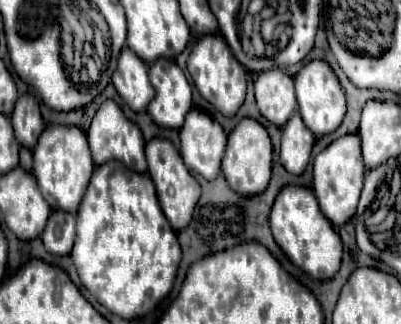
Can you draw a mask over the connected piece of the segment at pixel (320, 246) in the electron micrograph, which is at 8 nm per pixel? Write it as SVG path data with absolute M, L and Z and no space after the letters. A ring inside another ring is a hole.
M284 186L274 200L270 228L284 254L312 278L330 280L338 272L342 260L342 240L332 222L322 214L312 188Z

